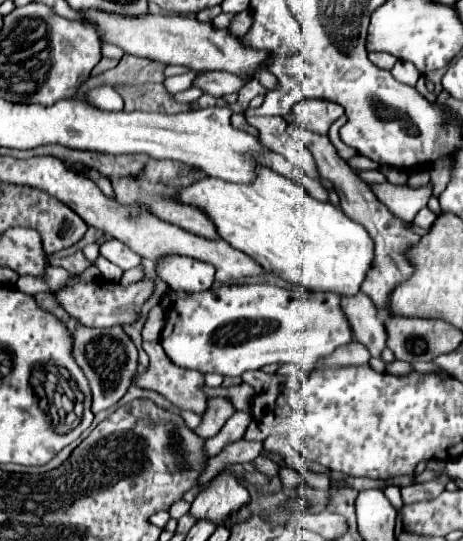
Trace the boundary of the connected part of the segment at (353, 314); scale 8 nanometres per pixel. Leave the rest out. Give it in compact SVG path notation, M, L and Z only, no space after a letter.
M362 292L352 298L342 296L342 308L354 330L354 340L364 344L372 358L380 358L386 348L386 328L372 300Z

